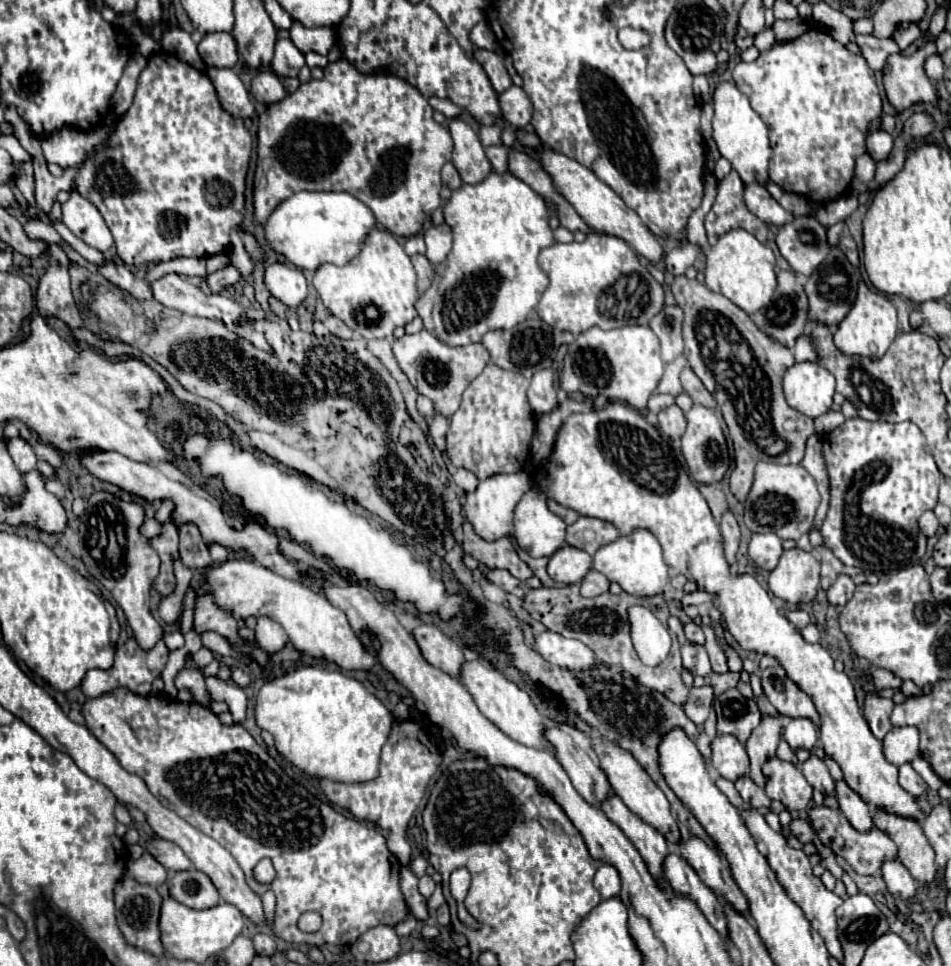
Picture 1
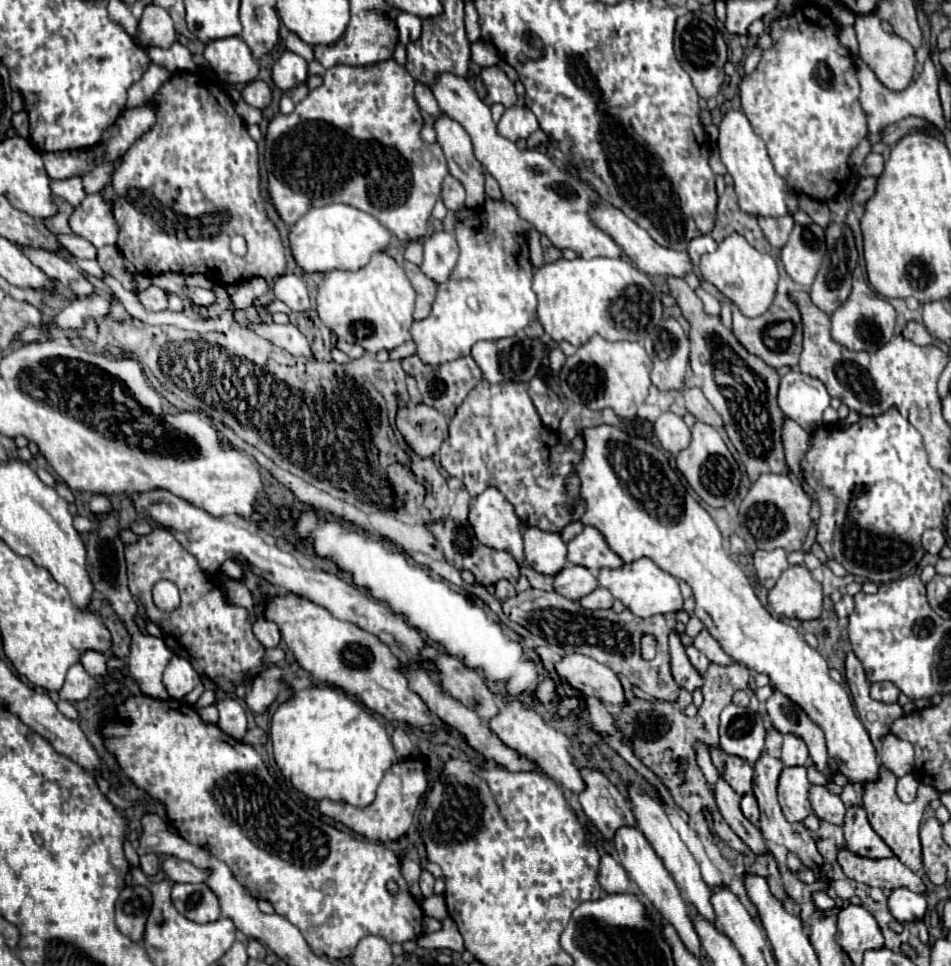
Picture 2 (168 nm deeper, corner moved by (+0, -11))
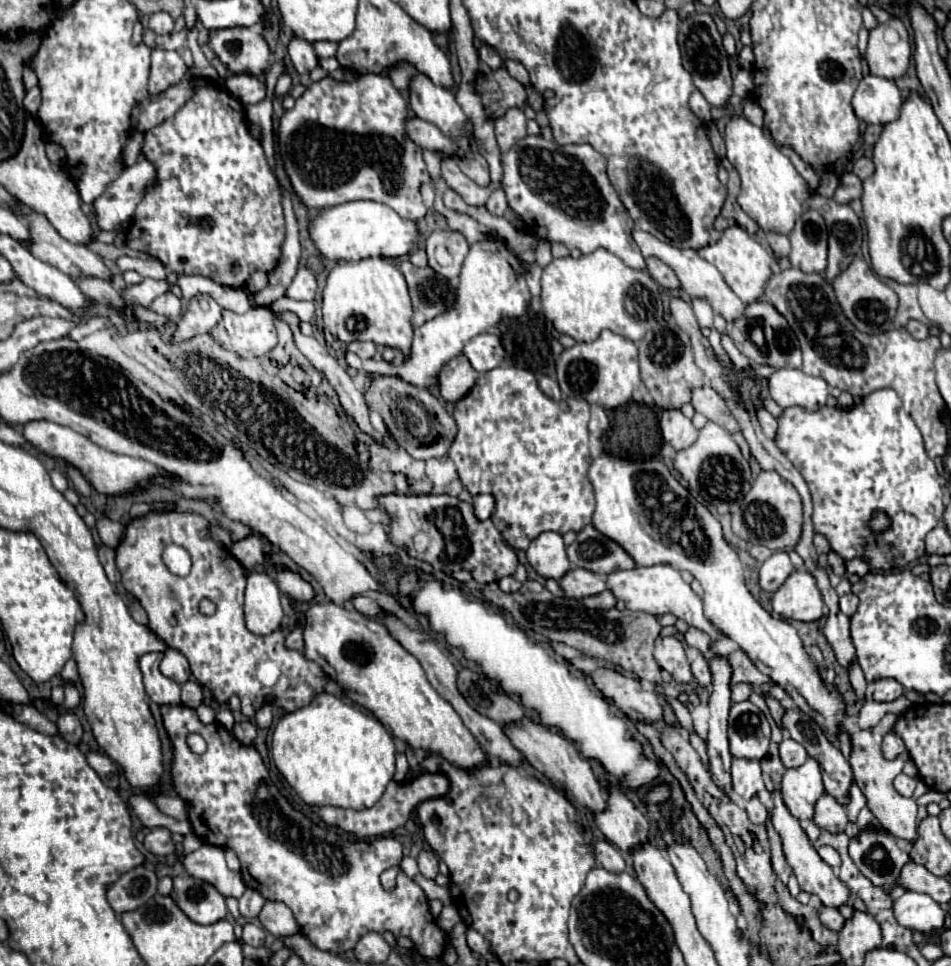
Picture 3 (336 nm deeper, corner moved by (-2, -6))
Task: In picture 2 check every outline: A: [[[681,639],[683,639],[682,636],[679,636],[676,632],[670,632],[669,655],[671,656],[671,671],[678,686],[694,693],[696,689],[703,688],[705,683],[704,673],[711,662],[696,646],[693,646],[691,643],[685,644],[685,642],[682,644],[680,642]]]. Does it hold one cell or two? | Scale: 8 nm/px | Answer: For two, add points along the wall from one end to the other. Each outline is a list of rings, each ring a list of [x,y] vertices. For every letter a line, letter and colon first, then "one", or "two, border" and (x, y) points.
A: two, border (686, 644), (684, 650), (687, 658), (703, 675)

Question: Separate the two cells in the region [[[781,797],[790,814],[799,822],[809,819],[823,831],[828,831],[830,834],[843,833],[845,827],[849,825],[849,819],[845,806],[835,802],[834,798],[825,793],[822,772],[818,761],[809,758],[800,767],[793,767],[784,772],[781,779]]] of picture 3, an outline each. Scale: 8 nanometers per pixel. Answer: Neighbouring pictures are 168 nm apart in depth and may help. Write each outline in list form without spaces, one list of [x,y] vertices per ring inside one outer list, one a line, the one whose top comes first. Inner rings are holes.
[[[809,758],[800,767],[786,770],[781,780],[781,797],[790,814],[799,822],[813,820],[816,803],[825,793],[818,761]]]
[[[824,793],[816,803],[813,822],[823,831],[830,834],[843,833],[849,825],[845,806],[835,802],[834,798]]]

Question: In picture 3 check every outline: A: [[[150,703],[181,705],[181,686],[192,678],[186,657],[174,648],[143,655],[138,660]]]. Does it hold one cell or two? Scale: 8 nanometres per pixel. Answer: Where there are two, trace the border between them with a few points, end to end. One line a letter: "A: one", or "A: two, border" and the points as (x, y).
A: two, border (163, 652), (158, 663), (159, 670), (180, 686)

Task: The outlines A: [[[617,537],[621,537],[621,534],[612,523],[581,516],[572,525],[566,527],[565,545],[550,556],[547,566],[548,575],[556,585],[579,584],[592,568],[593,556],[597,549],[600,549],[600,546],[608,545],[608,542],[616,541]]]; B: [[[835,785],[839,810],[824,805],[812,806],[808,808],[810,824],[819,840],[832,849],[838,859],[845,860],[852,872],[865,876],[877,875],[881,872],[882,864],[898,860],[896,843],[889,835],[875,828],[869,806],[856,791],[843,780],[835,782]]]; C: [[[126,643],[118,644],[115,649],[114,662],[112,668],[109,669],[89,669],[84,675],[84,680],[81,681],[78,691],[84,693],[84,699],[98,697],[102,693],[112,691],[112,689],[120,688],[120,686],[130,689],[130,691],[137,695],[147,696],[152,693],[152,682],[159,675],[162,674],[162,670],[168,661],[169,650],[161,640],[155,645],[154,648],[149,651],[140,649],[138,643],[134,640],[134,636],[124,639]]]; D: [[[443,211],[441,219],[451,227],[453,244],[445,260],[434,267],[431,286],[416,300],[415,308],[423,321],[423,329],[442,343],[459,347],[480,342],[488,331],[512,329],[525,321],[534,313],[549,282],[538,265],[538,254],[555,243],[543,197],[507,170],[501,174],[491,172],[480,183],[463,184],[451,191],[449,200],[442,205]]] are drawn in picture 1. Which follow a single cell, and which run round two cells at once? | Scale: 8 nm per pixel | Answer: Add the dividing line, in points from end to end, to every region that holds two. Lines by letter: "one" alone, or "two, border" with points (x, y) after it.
A: two, border (565, 544), (581, 548), (592, 556)
B: two, border (838, 810), (860, 832), (867, 832), (874, 828)
C: one
D: one

